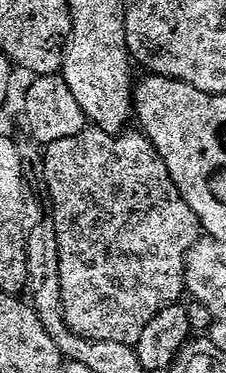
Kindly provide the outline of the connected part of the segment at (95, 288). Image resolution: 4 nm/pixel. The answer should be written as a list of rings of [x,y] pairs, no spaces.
[[[94,126],[82,128],[77,134],[69,134],[69,138],[57,138],[57,142],[46,145],[42,149],[43,171],[41,173],[47,187],[46,199],[51,200],[49,218],[53,222],[53,230],[57,234],[57,254],[59,255],[59,273],[61,274],[61,294],[57,298],[60,308],[63,309],[63,320],[79,336],[86,340],[104,340],[105,342],[125,342],[134,346],[141,338],[141,330],[157,310],[167,304],[174,304],[184,295],[183,263],[185,254],[189,254],[189,246],[197,242],[201,235],[199,219],[181,198],[165,162],[157,154],[157,150],[144,136],[142,131],[124,130],[118,134],[106,132]]]

